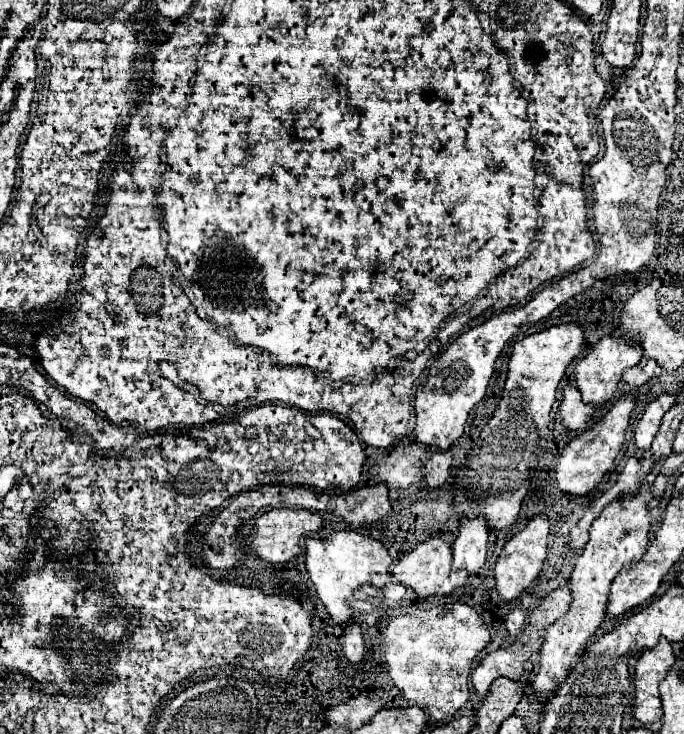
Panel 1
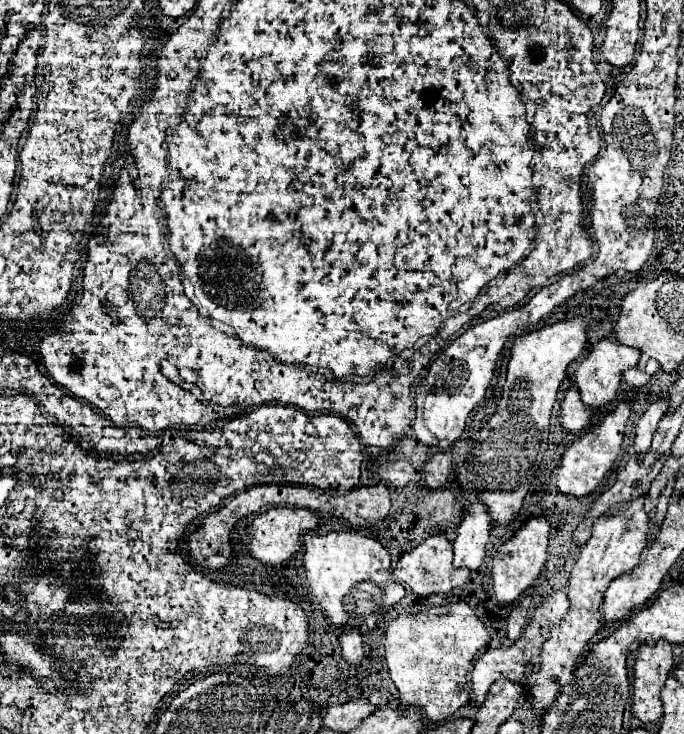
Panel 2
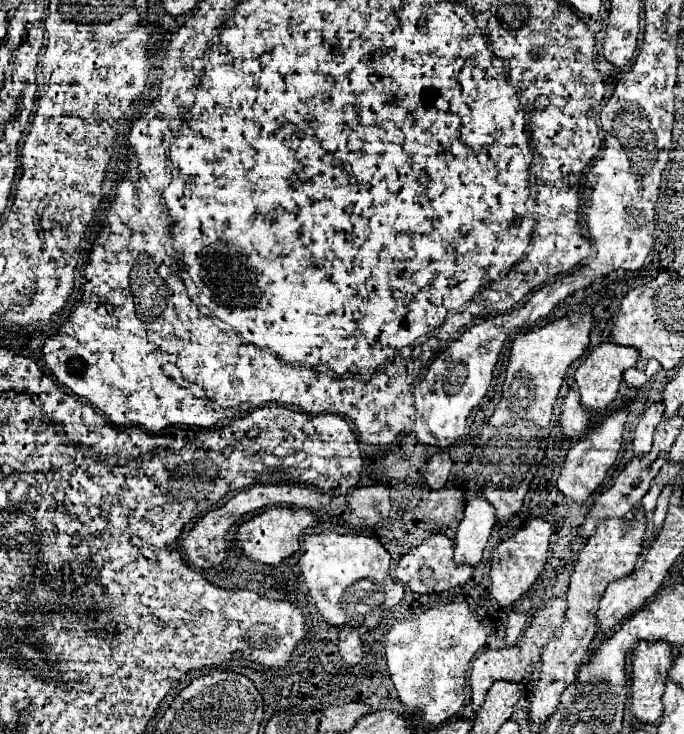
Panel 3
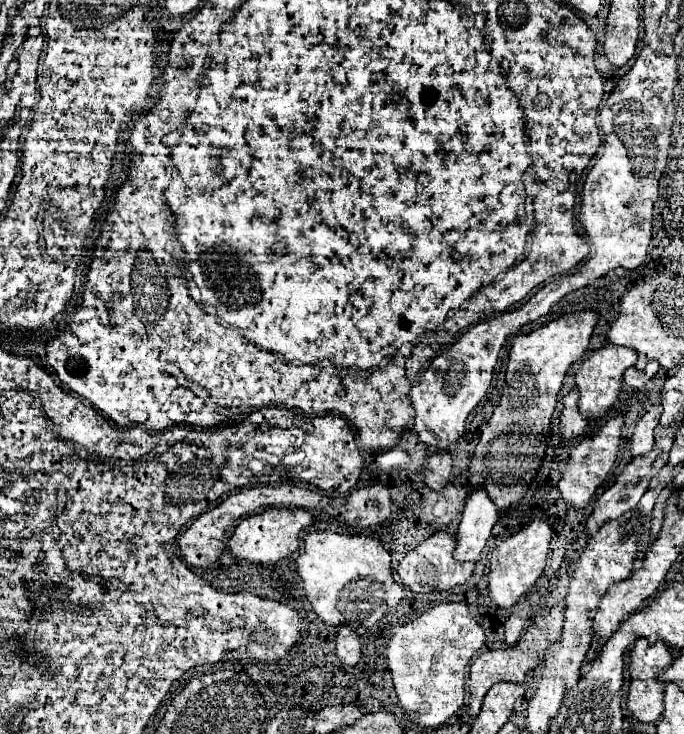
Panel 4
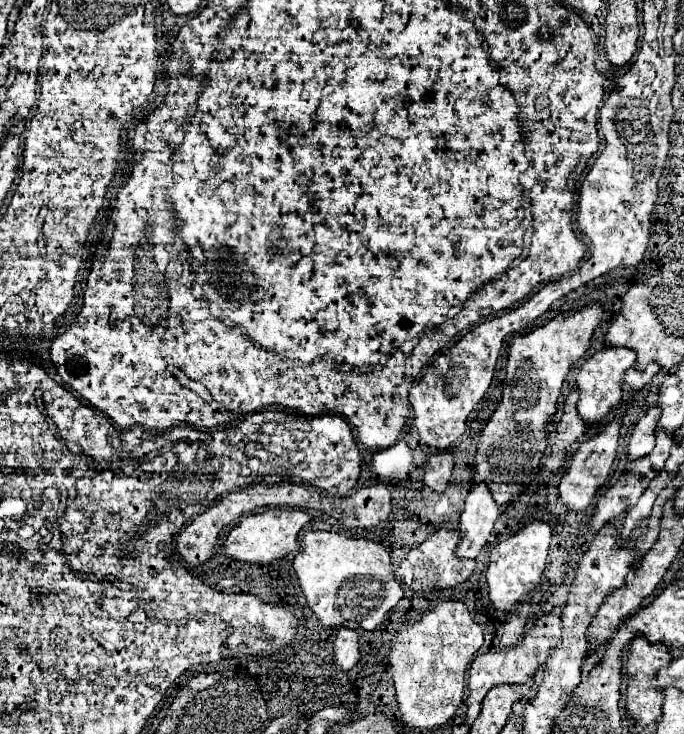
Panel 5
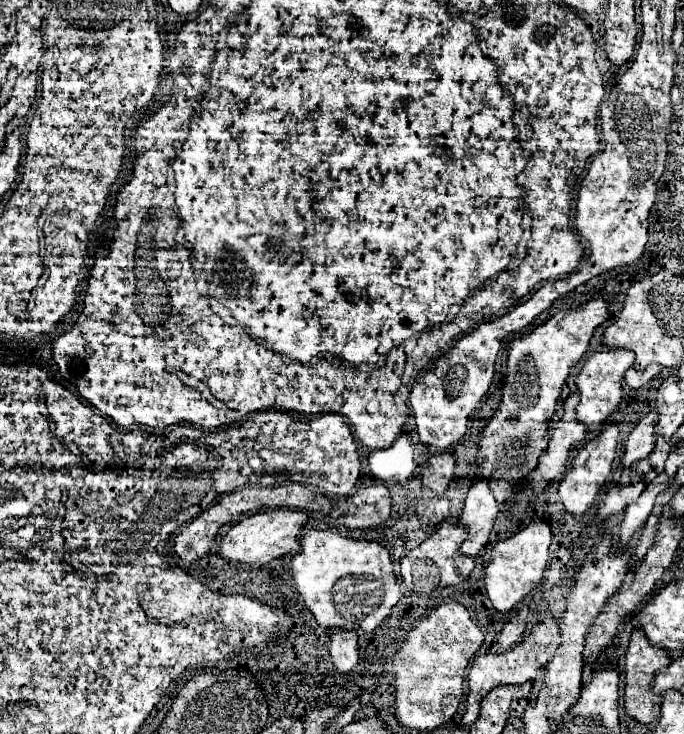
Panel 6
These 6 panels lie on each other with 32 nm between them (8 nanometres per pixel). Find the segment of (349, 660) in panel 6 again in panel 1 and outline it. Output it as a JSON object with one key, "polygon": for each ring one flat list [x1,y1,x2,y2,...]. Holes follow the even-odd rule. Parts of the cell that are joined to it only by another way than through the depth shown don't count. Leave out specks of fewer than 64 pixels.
{"polygon":[[348,624,344,628,344,644,342,644,344,656,350,658,352,662,360,662,364,656,364,640,362,640,362,630,358,624]]}

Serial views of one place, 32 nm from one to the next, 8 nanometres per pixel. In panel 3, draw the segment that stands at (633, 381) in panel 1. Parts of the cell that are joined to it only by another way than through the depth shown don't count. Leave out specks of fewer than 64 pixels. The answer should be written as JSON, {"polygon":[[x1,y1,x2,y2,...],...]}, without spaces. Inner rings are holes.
{"polygon":[[652,360,646,370,636,370,636,368,626,370,626,372,624,372,624,382,626,382,628,386,632,386,632,388,642,388,642,386,648,382,648,378,658,370,656,364,658,364,658,362]]}

